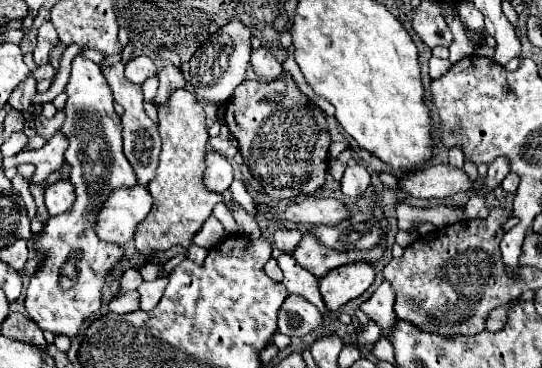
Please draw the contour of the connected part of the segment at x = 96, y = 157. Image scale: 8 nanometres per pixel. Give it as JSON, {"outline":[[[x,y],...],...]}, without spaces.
{"outline":[[[75,57],[69,83],[65,87],[69,99],[65,105],[67,119],[63,133],[69,137],[69,149],[65,161],[71,165],[69,181],[75,187],[75,203],[67,213],[51,217],[35,239],[37,249],[45,255],[39,271],[31,277],[25,295],[25,309],[29,317],[49,333],[63,333],[73,337],[83,319],[99,311],[101,287],[105,275],[117,267],[123,257],[119,245],[101,241],[93,225],[107,195],[115,187],[133,187],[137,177],[131,163],[127,163],[121,143],[121,117],[113,109],[113,93],[101,75],[97,63]]]}

